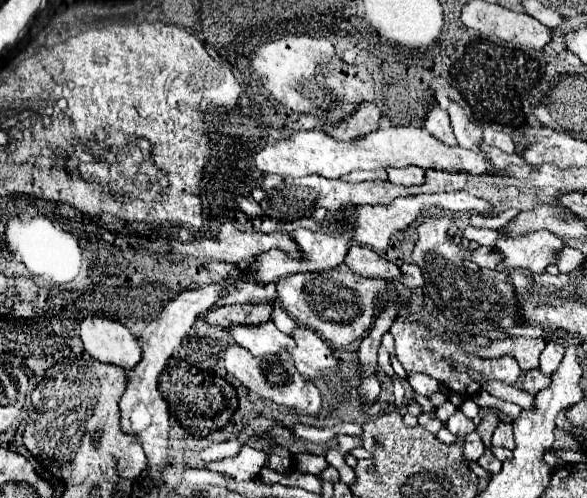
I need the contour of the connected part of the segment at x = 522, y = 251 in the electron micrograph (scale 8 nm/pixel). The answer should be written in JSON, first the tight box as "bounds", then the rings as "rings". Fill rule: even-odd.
{"bounds":[495,231,567,273],"rings":[[[535,231],[517,239],[501,237],[495,245],[503,253],[503,263],[497,267],[497,271],[525,267],[533,273],[543,273],[547,265],[557,263],[557,255],[565,245],[567,243],[563,239],[549,231]]]}

